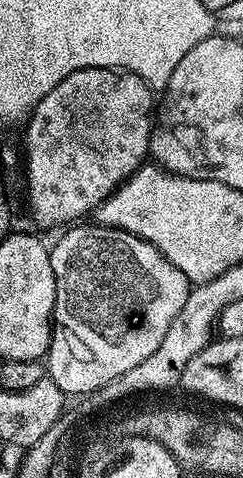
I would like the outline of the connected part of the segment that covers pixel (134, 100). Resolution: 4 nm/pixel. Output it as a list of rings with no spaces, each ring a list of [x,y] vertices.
[[[89,67],[81,71],[73,71],[73,75],[65,75],[65,79],[61,79],[61,83],[57,83],[57,87],[53,87],[53,91],[49,91],[49,95],[45,95],[45,99],[41,99],[41,103],[37,103],[37,107],[25,122],[25,130],[27,129],[27,193],[36,223],[44,225],[47,229],[53,228],[54,225],[65,227],[86,218],[83,217],[86,213],[87,216],[94,214],[95,208],[105,199],[109,199],[109,195],[113,195],[113,191],[117,191],[119,185],[124,185],[148,160],[151,131],[156,117],[156,94],[151,86],[145,83],[145,79],[141,79],[137,75],[124,73],[122,69],[102,69],[101,67]]]

